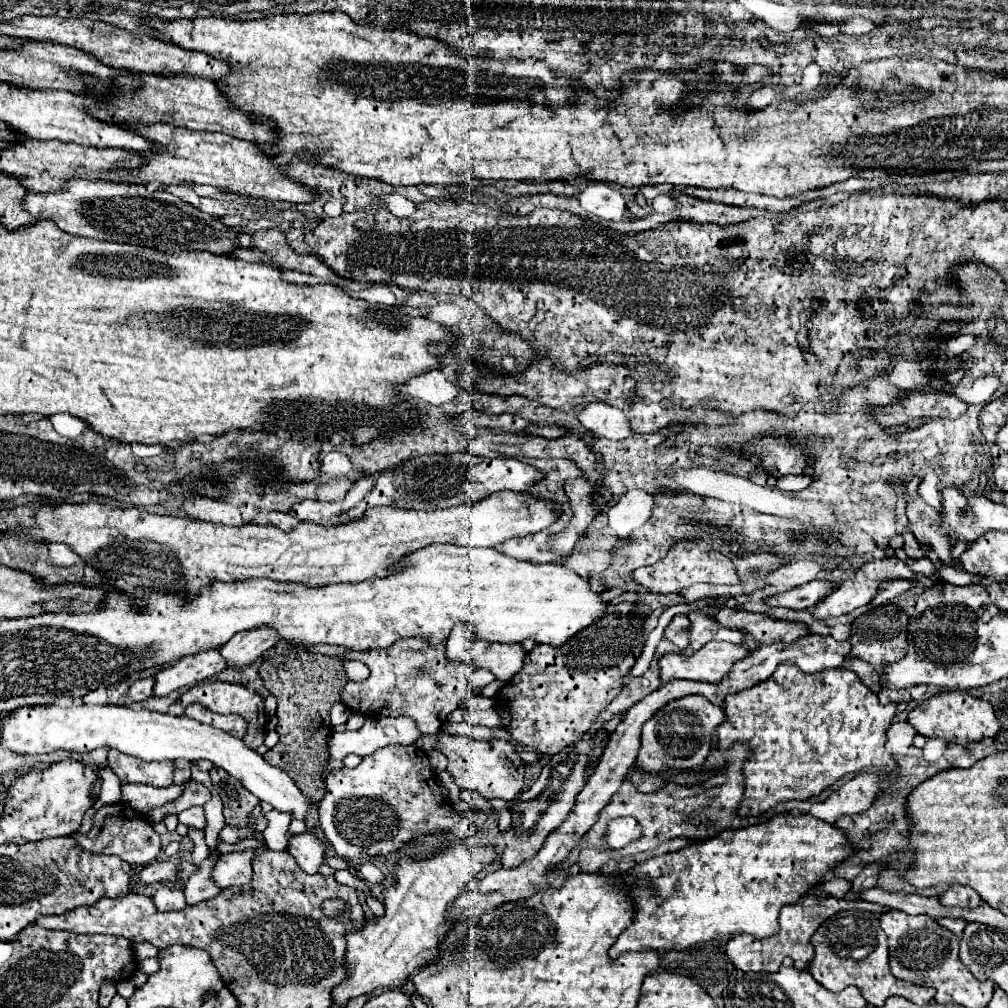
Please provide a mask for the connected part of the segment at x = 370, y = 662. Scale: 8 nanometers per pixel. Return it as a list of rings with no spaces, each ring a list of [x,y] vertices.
[[[423,638],[399,640],[383,650],[349,652],[341,660],[361,660],[371,670],[365,682],[347,682],[341,690],[343,704],[353,712],[383,714],[383,716],[411,716],[423,734],[437,734],[447,722],[449,714],[471,696],[467,676],[477,670],[471,662],[447,662],[445,646],[427,646]]]

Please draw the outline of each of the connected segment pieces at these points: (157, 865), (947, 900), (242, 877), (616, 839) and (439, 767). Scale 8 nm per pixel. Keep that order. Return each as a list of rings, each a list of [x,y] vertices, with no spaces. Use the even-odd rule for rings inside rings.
[[[155,860],[147,864],[139,872],[139,880],[143,884],[153,884],[153,882],[177,882],[177,872],[179,868],[171,860]]]
[[[959,884],[949,886],[945,890],[945,894],[939,896],[939,900],[945,906],[965,906],[965,908],[975,908],[983,902],[975,890],[971,890],[967,886],[959,886]]]
[[[253,848],[221,854],[215,868],[213,868],[215,884],[219,888],[247,884],[249,878],[251,878],[251,860],[253,860],[255,854],[257,852]]]
[[[615,818],[607,826],[607,836],[605,842],[609,848],[623,848],[633,840],[641,838],[641,826],[635,822],[635,818]]]
[[[429,750],[429,764],[431,764],[431,768],[433,768],[433,772],[443,772],[445,768],[447,768],[447,760],[445,760],[445,756],[441,754],[441,752],[437,752],[437,750]]]

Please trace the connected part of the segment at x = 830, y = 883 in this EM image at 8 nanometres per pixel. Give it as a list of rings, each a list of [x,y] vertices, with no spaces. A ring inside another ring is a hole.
[[[827,878],[825,880],[825,884],[821,886],[828,895],[836,897],[836,898],[843,898],[845,894],[851,889],[852,883],[843,878],[836,878],[833,879]],[[835,892],[835,894],[833,894]]]

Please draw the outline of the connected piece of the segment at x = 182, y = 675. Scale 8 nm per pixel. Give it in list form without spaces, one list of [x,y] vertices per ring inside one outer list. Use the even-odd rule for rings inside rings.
[[[203,650],[203,654],[189,654],[187,658],[181,658],[173,666],[157,672],[153,694],[167,696],[173,690],[201,684],[203,680],[211,678],[223,668],[227,668],[227,662],[223,662],[223,656],[219,654],[219,650]]]

